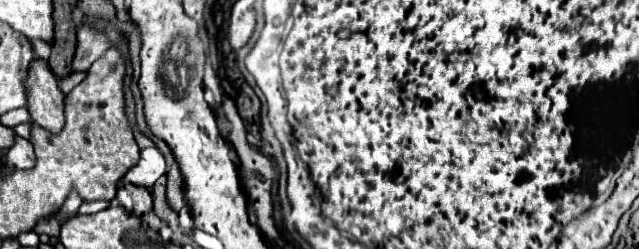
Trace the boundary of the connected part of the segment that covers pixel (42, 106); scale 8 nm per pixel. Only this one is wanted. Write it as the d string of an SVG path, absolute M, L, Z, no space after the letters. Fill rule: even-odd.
M45 59L31 61L25 77L25 93L31 119L53 133L61 131L65 95L57 87L57 77L51 73Z

